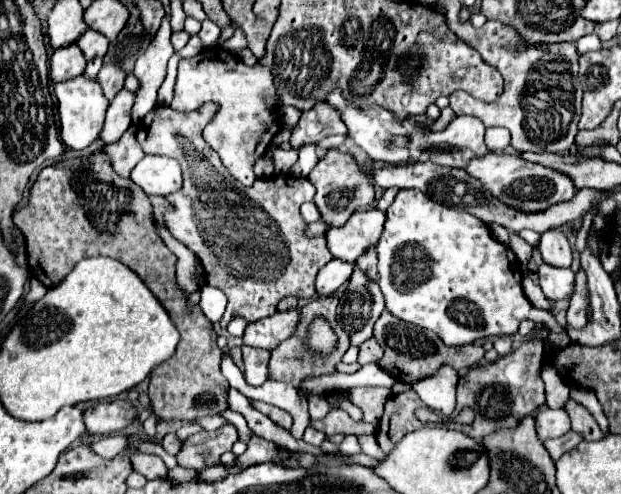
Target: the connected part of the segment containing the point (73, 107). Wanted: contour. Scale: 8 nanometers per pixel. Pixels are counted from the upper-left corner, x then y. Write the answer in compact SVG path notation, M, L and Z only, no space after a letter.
M84 74L70 78L66 82L56 82L54 92L58 98L58 116L60 116L60 138L70 150L88 148L102 132L104 114L108 108L108 100L96 82L96 78L88 78Z

